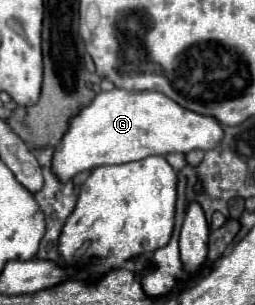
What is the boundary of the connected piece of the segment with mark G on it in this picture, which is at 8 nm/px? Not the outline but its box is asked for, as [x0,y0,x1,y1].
[52,88,224,182]

